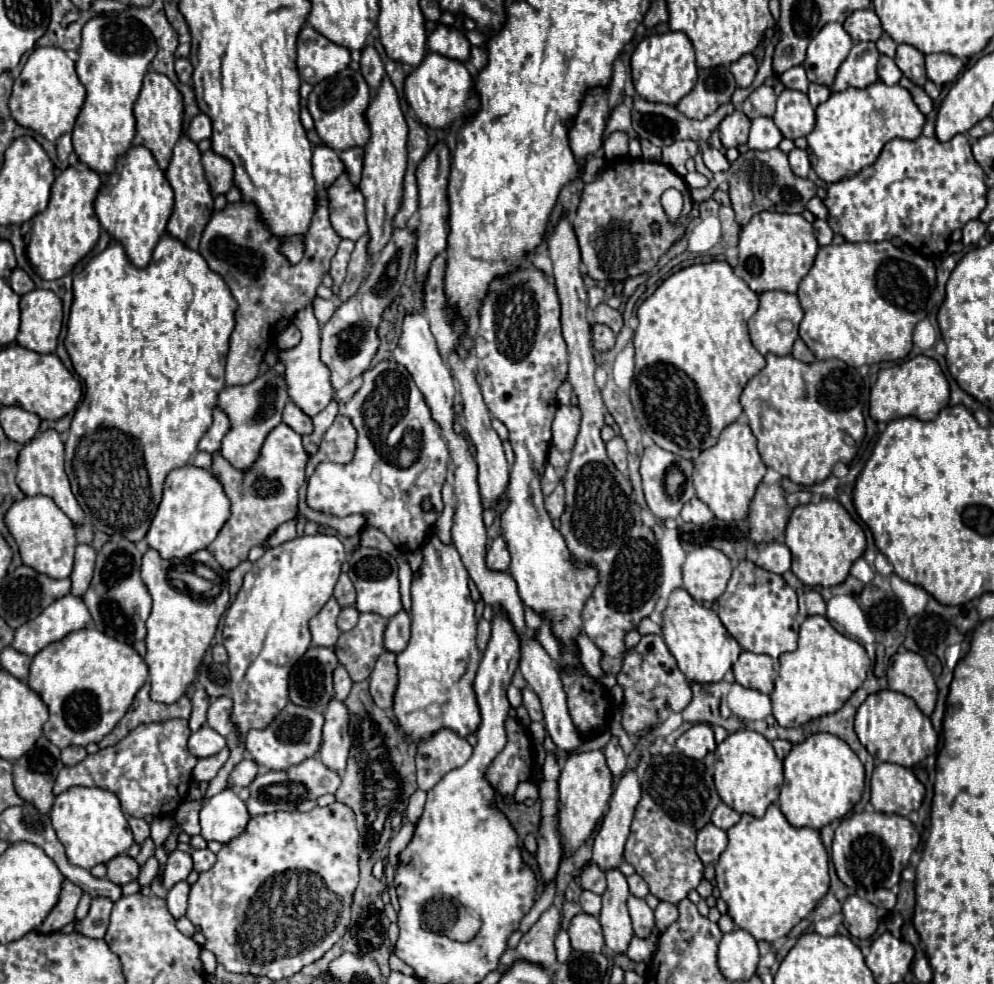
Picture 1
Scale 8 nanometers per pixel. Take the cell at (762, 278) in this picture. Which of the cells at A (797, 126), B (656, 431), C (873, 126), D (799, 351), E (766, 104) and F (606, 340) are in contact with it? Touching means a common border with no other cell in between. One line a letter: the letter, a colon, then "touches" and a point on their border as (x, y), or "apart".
A: apart
B: touches (745, 282)
C: apart
D: apart
E: apart
F: apart

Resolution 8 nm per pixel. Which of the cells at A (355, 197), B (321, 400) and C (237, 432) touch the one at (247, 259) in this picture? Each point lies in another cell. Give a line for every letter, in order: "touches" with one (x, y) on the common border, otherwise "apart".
A: touches (330, 221)
B: touches (299, 310)
C: touches (241, 384)

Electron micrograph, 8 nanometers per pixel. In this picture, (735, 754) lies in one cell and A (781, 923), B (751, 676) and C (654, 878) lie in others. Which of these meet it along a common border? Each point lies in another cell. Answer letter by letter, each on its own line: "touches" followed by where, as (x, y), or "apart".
A: touches (762, 815)
B: apart
C: touches (715, 787)

